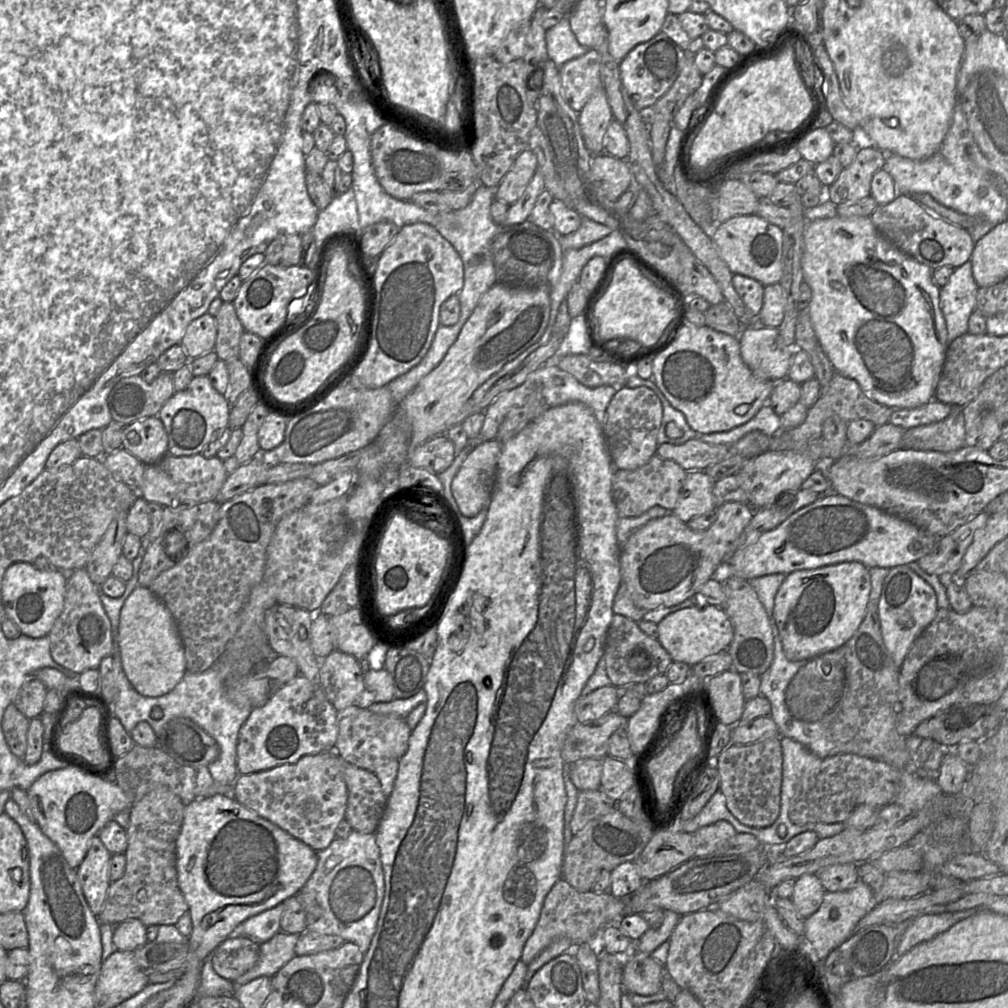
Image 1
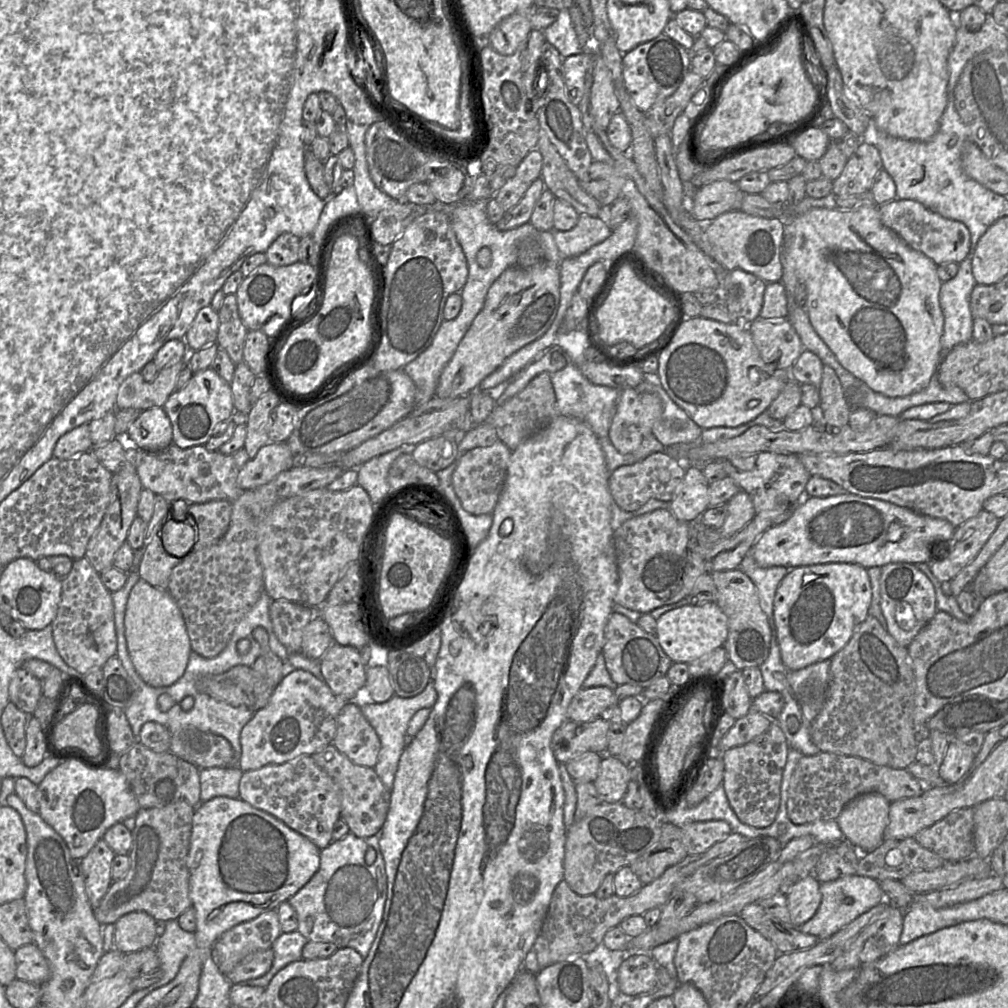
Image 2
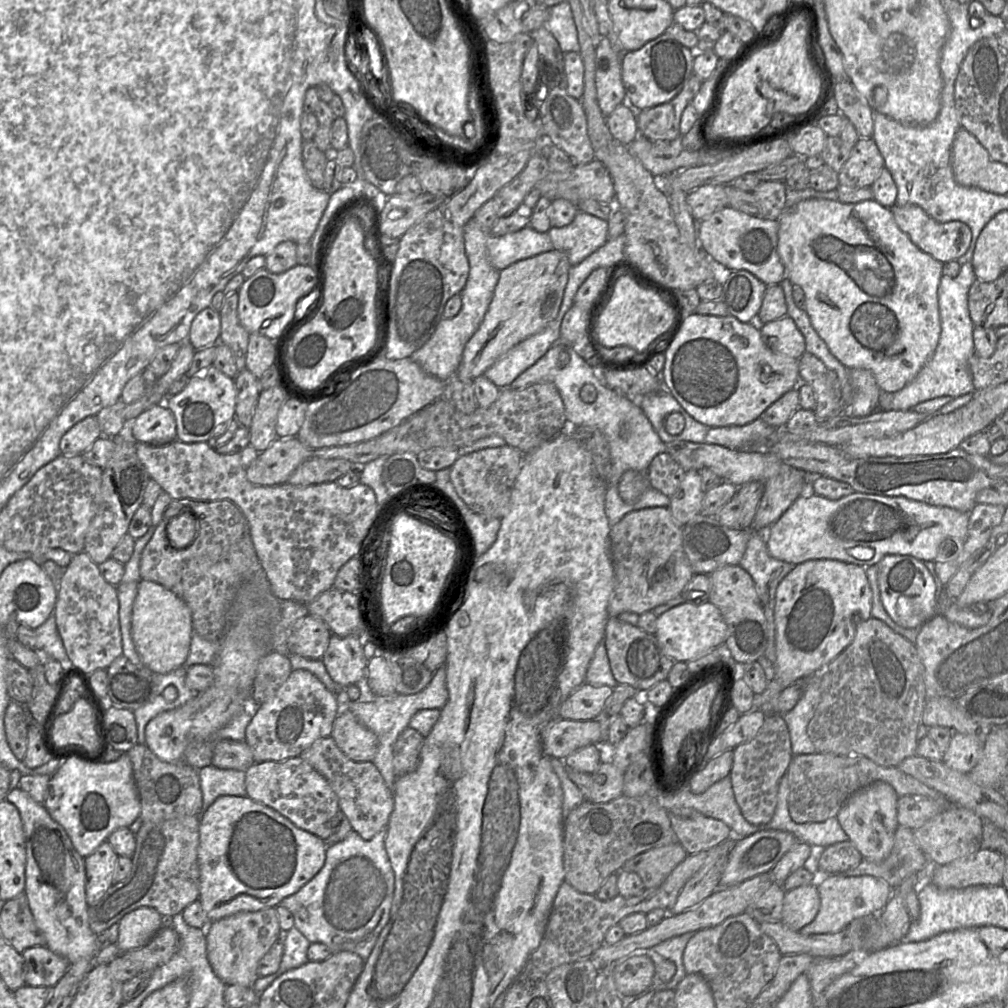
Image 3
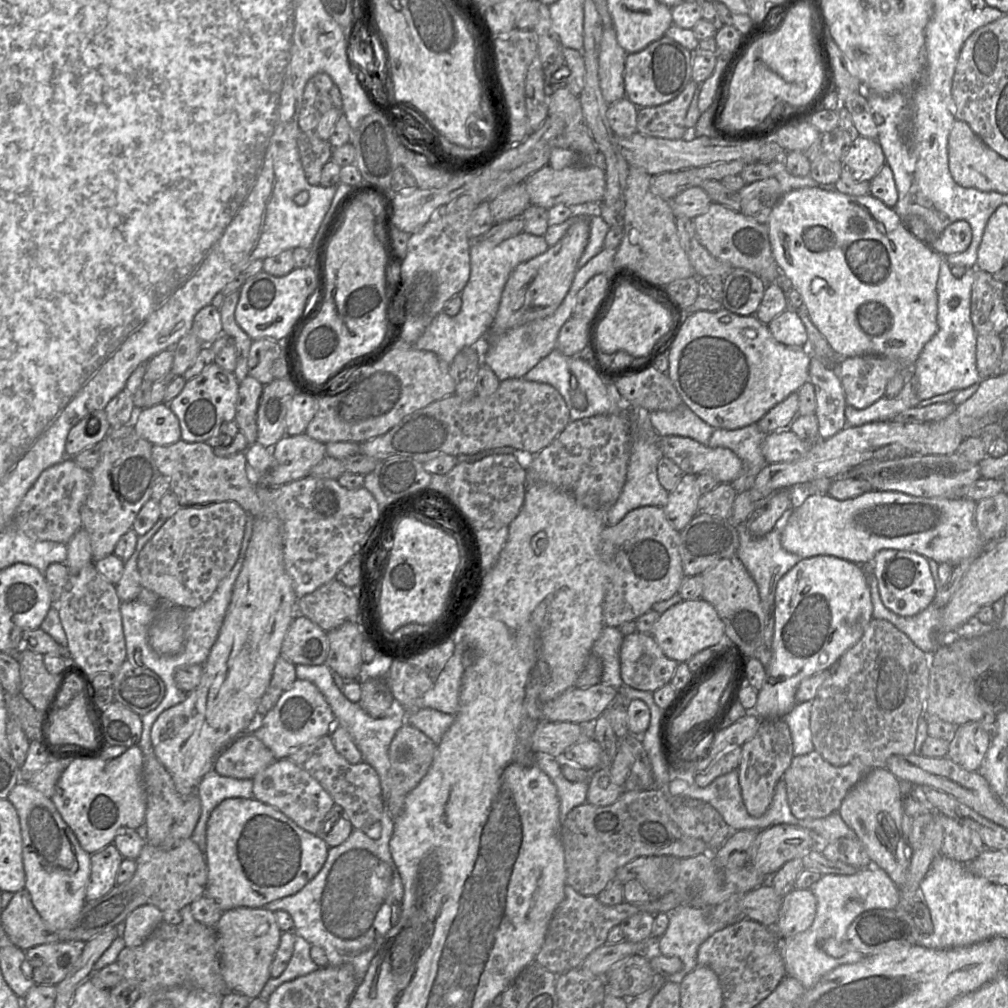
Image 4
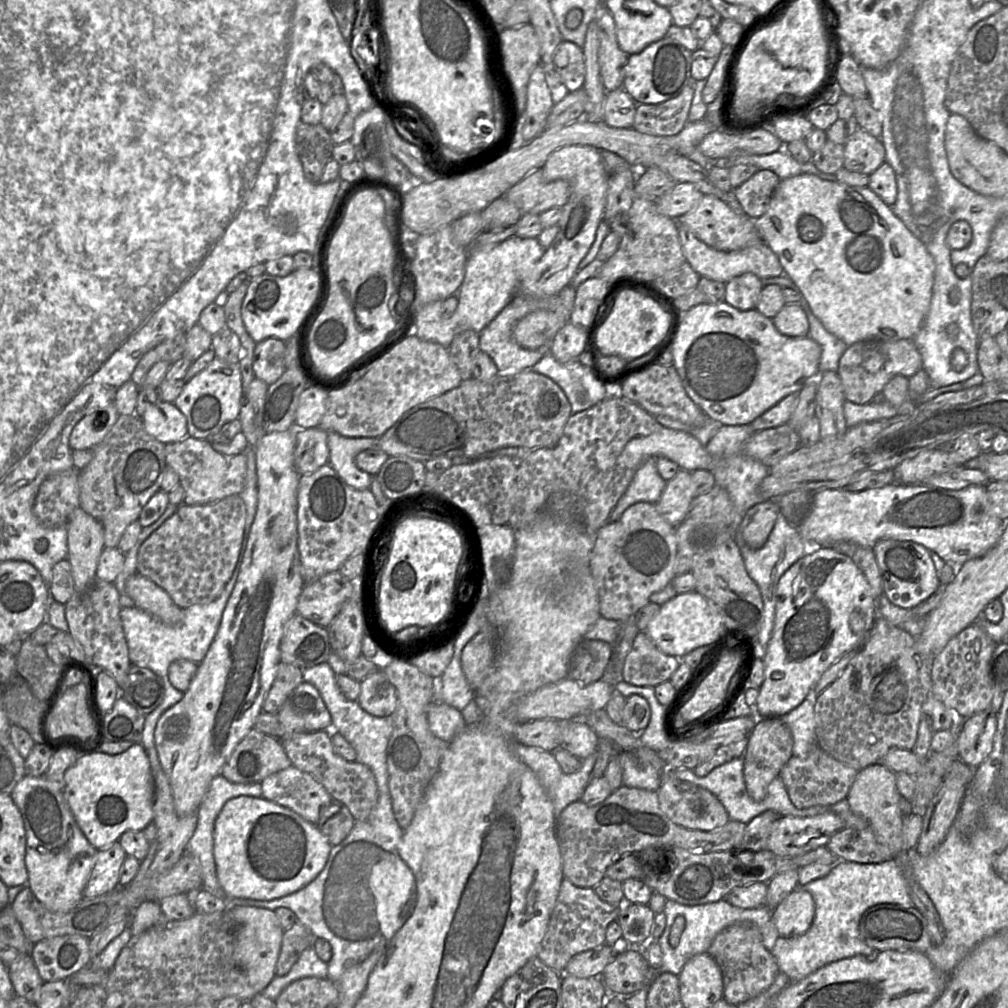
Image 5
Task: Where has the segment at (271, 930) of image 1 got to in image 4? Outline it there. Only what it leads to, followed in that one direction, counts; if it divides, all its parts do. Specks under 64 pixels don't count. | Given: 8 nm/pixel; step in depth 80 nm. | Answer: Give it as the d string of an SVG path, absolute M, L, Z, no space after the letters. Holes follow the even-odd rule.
M236 907L224 911L215 925L221 973L231 991L252 999L271 978L270 967L282 931L273 911L267 908Z

